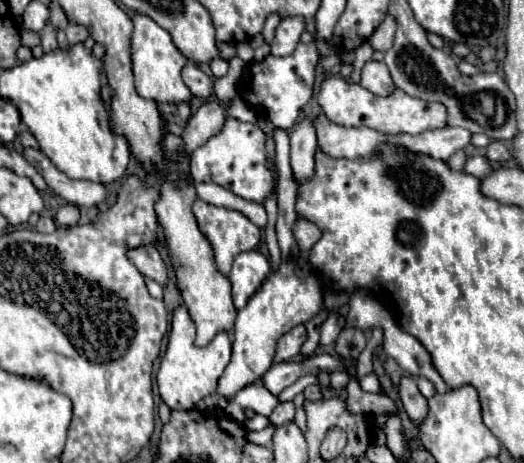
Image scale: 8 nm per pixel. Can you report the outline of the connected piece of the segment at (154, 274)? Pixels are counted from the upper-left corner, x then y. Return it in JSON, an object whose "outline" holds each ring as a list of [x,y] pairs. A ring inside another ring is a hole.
{"outline":[[[140,245],[134,249],[128,249],[128,259],[136,265],[136,269],[142,275],[158,281],[160,285],[164,285],[168,281],[166,263],[154,245]]]}

